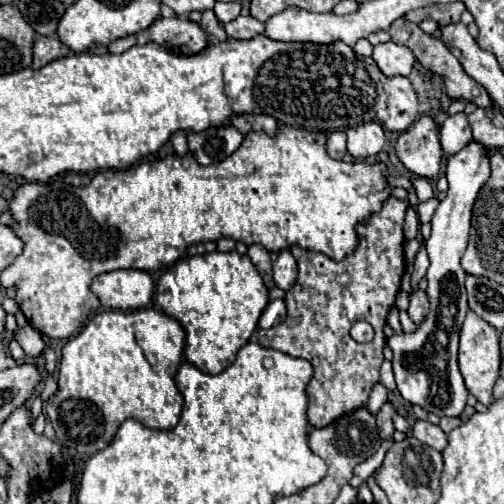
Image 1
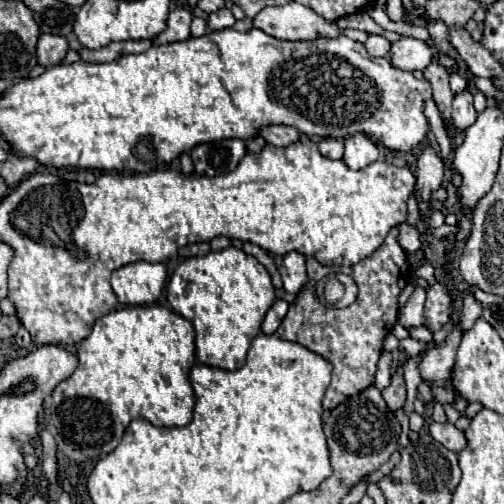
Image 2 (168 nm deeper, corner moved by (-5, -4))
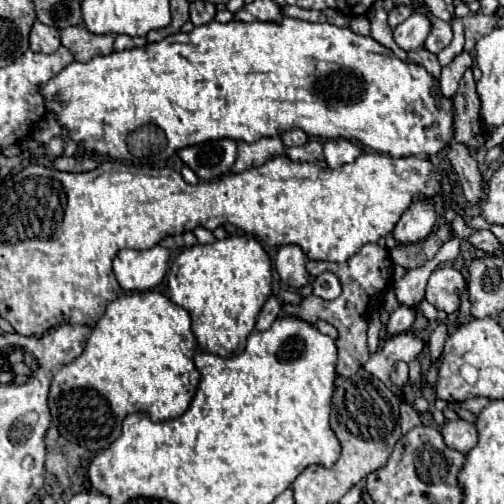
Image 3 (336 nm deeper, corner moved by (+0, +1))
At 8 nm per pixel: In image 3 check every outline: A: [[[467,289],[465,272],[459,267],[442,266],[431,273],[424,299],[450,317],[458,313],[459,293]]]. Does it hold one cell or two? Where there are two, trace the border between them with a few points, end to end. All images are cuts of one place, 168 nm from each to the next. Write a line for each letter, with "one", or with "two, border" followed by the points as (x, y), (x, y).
A: one

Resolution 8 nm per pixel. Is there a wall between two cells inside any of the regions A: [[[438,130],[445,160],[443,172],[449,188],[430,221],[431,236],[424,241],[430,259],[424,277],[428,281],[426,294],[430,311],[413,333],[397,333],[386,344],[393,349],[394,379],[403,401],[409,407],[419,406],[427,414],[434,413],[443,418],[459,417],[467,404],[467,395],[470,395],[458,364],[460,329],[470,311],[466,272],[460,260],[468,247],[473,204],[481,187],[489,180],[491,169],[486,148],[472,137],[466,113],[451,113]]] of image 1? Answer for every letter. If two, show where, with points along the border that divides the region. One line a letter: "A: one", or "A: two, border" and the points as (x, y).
A: two, border (473, 140), (459, 150), (445, 161)

